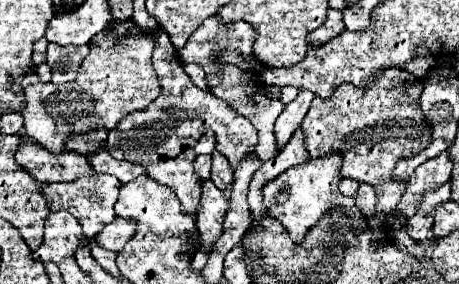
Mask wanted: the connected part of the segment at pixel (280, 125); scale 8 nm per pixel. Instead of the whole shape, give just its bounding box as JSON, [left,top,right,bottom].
[275,89,313,149]

